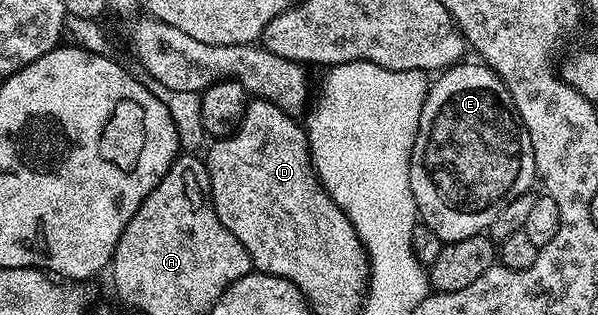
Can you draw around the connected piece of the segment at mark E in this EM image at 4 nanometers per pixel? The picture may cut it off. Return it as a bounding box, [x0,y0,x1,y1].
[410,63,537,243]

